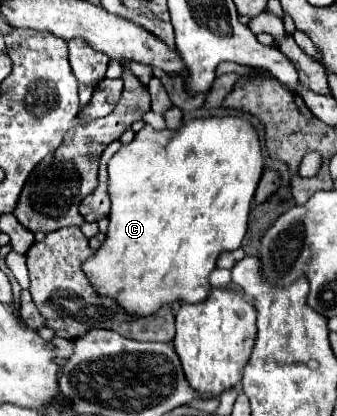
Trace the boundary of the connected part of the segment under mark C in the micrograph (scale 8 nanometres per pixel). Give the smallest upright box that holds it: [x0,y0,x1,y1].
[81,117,263,317]

